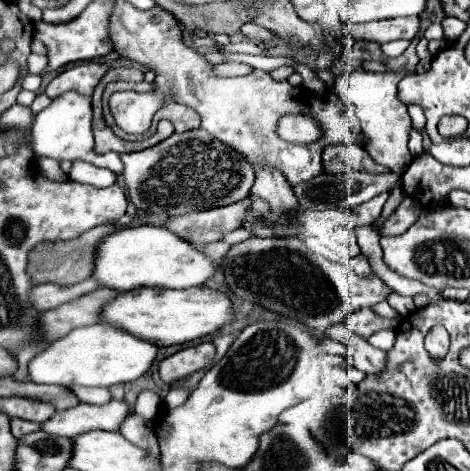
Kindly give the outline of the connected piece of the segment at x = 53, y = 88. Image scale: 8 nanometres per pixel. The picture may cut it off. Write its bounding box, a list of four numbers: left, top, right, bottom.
[47,62,108,99]

